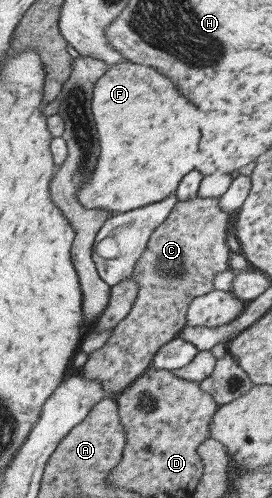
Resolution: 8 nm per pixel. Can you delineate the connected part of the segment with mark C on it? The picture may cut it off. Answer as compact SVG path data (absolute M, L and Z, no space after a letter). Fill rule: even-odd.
M194 197L188 199L187 201L178 201L172 212L166 218L164 223L160 224L159 228L156 228L156 231L152 233L152 236L149 238L146 250L144 254L135 262L135 267L133 270L133 279L137 282L138 292L136 298L133 300L133 305L131 311L128 313L128 316L124 317L124 320L121 320L112 330L111 335L108 337L108 340L105 342L104 346L101 346L99 349L96 349L94 352L91 352L88 355L85 365L80 368L84 378L89 378L90 380L97 380L101 384L101 387L107 392L108 398L115 397L117 394L120 394L124 391L136 378L143 374L148 368L152 367L152 360L154 355L158 352L158 349L164 344L168 344L171 340L174 340L181 330L187 324L187 310L189 304L192 302L193 298L197 296L202 296L208 294L210 291L214 290L213 280L217 274L224 272L229 268L229 262L231 259L232 252L228 244L226 243L226 227L230 222L230 213L224 212L219 207L219 198L198 198Z

